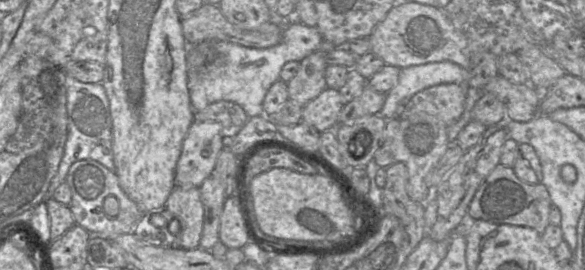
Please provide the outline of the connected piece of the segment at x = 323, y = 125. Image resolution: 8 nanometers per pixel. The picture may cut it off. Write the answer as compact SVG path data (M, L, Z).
M326 87L316 98L303 107L302 121L320 133L334 130L338 116L344 106L339 90Z

